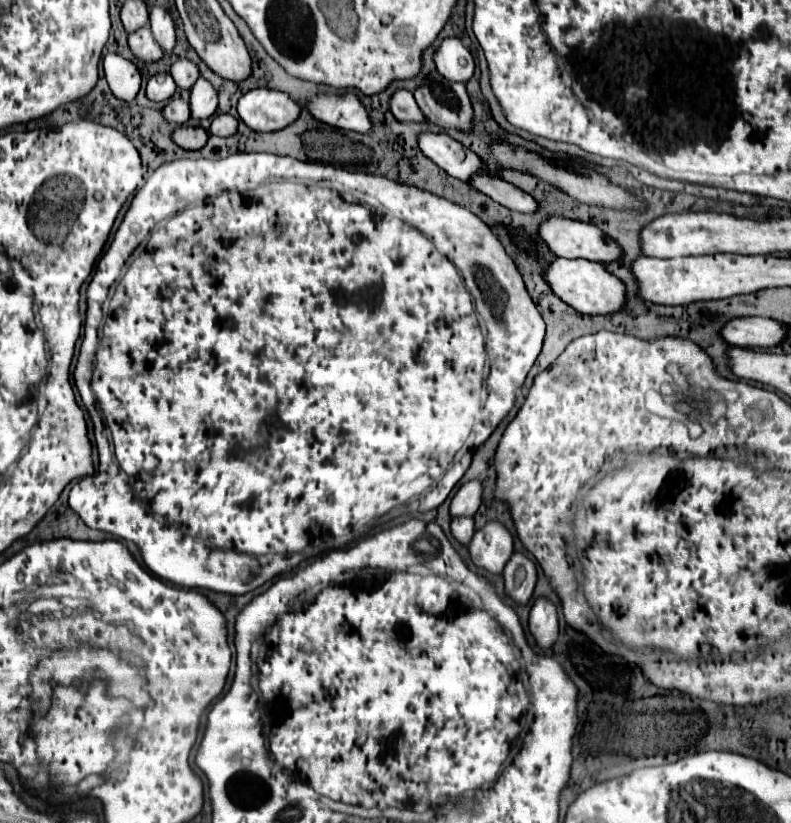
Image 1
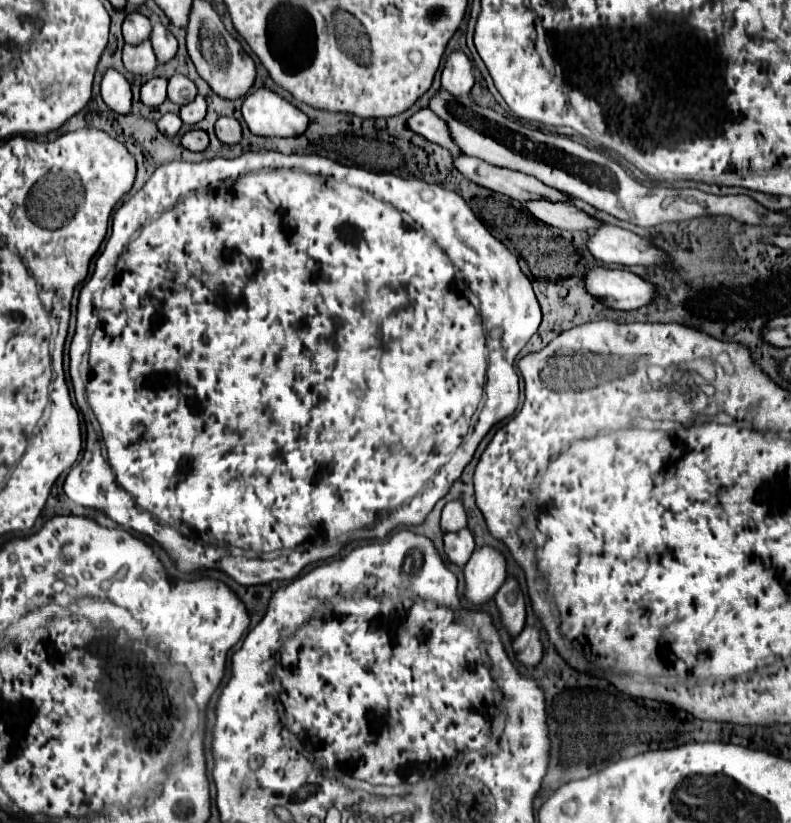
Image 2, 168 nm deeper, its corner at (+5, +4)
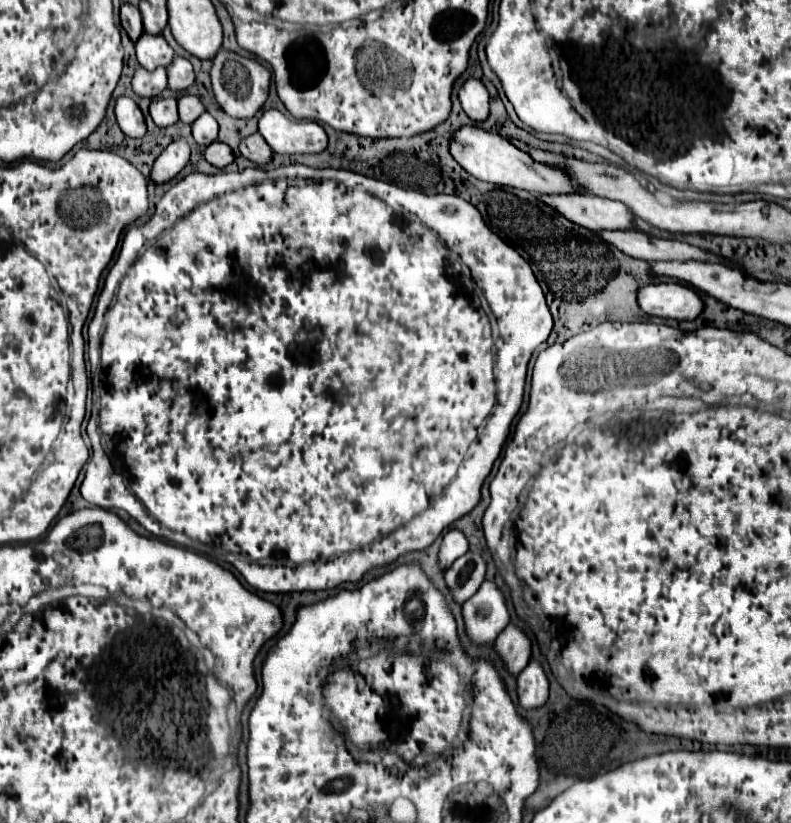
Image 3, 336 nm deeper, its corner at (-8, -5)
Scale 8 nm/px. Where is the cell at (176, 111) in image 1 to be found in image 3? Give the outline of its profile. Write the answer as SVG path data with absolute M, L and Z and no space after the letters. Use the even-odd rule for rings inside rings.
M182 137L174 139L162 151L162 155L156 159L150 179L156 181L156 183L170 181L172 177L176 177L184 169L184 165L188 163L188 159L190 159L190 145L188 145L188 141L182 139Z

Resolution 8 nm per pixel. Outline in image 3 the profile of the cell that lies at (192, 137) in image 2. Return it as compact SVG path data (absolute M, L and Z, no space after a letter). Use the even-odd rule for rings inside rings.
M216 141L214 145L206 147L204 149L204 159L216 167L226 167L234 161L234 155L232 155L232 149L226 145L226 143L220 143Z

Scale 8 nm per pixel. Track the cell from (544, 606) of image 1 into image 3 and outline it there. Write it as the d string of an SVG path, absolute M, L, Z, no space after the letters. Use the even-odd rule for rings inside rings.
M530 659L530 663L518 675L518 701L526 709L540 707L548 701L548 677L540 661Z

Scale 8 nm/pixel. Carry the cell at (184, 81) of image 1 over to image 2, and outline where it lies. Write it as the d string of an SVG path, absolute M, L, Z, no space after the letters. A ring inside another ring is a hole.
M173 76L173 78L169 78L167 98L173 104L185 106L185 104L193 102L195 96L197 96L197 88L195 88L195 84L187 76Z

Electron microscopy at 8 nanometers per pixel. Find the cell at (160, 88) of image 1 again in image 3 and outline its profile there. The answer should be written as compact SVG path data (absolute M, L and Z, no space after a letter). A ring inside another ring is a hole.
M156 97L150 103L150 115L158 127L170 127L178 121L178 107L174 97Z

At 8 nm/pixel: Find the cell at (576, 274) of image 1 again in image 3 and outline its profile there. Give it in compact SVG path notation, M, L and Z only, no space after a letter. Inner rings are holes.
M650 283L638 287L638 307L660 319L696 319L702 311L702 301L694 289L680 283Z

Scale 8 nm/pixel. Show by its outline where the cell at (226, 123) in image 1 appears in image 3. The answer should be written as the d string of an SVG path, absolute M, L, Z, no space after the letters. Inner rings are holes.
M258 133L248 135L248 137L242 139L242 143L240 143L240 153L242 153L246 159L258 163L258 165L264 165L264 163L268 163L268 161L272 159L270 147L266 147L266 143L262 141L262 135L258 135Z

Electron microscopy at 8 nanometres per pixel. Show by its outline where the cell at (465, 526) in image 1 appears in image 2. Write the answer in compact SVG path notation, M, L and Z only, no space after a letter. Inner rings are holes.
M465 528L465 530L459 530L459 532L453 532L453 534L447 534L443 538L445 542L445 554L447 554L447 560L459 568L463 568L467 564L467 560L471 558L473 550L475 550L475 542L473 542L473 536L471 532Z

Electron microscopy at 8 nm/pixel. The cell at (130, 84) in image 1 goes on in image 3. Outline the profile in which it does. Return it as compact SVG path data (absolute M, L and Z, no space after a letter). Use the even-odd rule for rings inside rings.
M120 95L116 99L116 119L120 129L128 135L128 137L142 137L146 133L146 123L144 123L144 115L138 107L138 103L128 97L128 95Z

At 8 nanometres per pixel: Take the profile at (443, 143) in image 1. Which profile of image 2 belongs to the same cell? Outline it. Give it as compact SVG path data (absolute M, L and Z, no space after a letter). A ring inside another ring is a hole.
M467 154L459 156L453 160L457 170L463 172L469 180L477 182L479 186L485 186L493 192L505 194L509 198L515 198L519 202L529 202L529 200L549 200L549 202L571 202L571 196L555 190L551 186L545 186L533 176L513 172L509 168L499 168L493 166L485 160L471 158Z

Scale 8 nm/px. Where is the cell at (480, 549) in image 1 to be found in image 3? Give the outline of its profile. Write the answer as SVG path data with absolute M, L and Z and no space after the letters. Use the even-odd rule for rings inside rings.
M484 581L480 589L462 605L466 633L476 643L492 643L510 623L510 613L500 587Z

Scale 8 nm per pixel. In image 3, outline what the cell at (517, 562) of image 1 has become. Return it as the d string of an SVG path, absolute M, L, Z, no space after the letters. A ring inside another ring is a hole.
M508 625L496 637L496 651L506 661L508 671L518 675L528 665L528 659L530 659L530 639L528 639L528 635L520 627Z

